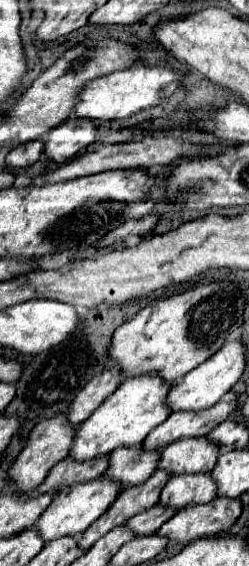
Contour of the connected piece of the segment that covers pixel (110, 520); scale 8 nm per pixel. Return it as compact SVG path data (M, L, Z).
M156 470L146 482L138 484L138 486L130 486L126 490L122 490L120 498L116 498L116 502L112 504L110 510L106 510L106 514L102 514L80 538L80 546L86 550L90 548L98 538L102 538L104 534L108 534L108 530L126 524L126 520L130 520L132 516L140 514L142 510L152 508L162 492L162 486L170 480L170 472L166 470Z

